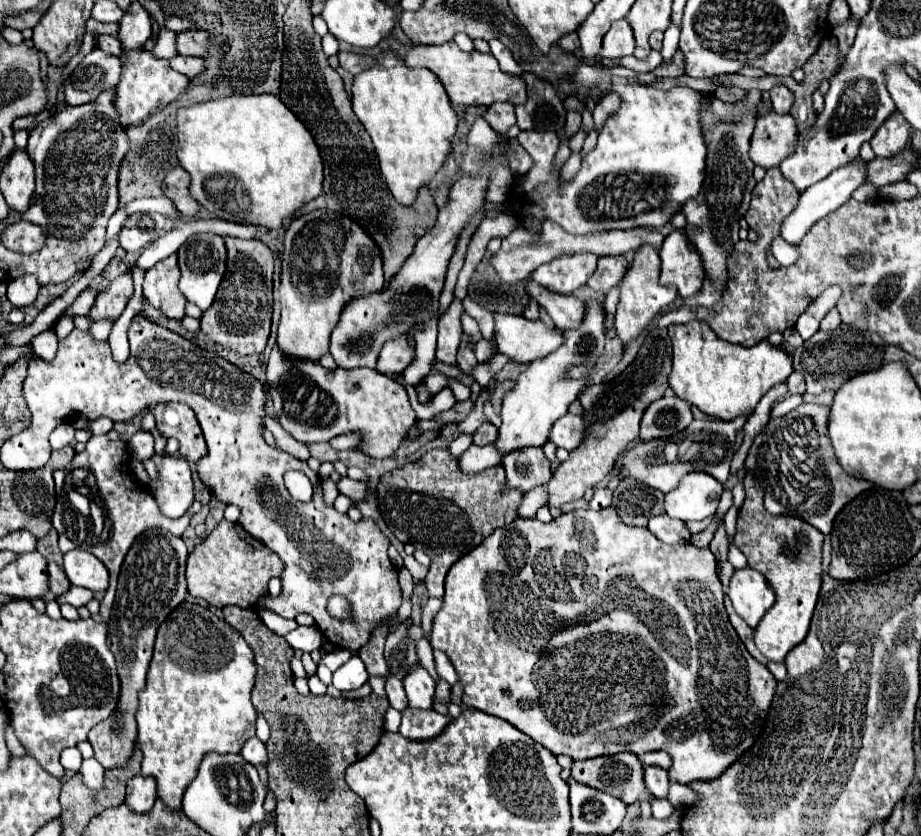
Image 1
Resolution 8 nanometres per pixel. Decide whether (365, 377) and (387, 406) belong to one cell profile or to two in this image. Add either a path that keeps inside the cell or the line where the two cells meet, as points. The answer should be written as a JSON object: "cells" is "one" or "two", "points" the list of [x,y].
{"cells":"one","points":[[376,392]]}

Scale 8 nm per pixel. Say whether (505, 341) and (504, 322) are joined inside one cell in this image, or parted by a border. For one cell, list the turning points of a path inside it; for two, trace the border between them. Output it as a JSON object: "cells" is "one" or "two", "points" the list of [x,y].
{"cells":"one","points":[[506,332]]}

